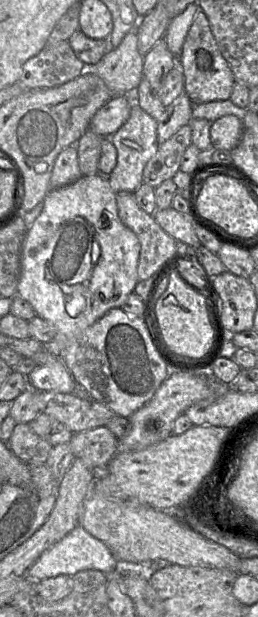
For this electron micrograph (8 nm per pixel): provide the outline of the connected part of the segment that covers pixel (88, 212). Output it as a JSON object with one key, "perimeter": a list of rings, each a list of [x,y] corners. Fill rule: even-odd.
{"perimeter":[[[100,173],[82,176],[74,183],[59,189],[51,189],[44,199],[41,214],[32,227],[27,229],[21,252],[21,274],[17,287],[17,295],[26,300],[36,312],[36,315],[51,323],[57,330],[56,338],[76,338],[93,325],[112,308],[121,308],[128,295],[134,292],[139,282],[137,267],[140,256],[140,242],[135,233],[126,227],[119,218],[116,194],[109,183],[108,177]]]}

